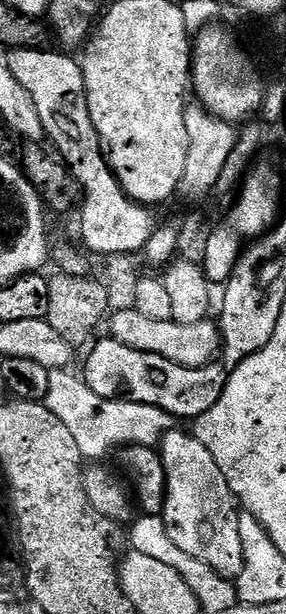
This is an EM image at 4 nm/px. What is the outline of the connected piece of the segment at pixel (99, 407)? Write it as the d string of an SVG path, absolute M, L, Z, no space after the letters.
M52 369L49 370L50 382L46 399L42 402L48 410L67 428L70 435L78 445L81 456L85 459L102 459L116 447L141 445L143 447L157 446L163 440L166 433L173 432L176 427L176 419L161 408L151 407L149 404L134 403L133 401L122 401L119 399L107 400L91 391L81 376L72 374L71 370Z

